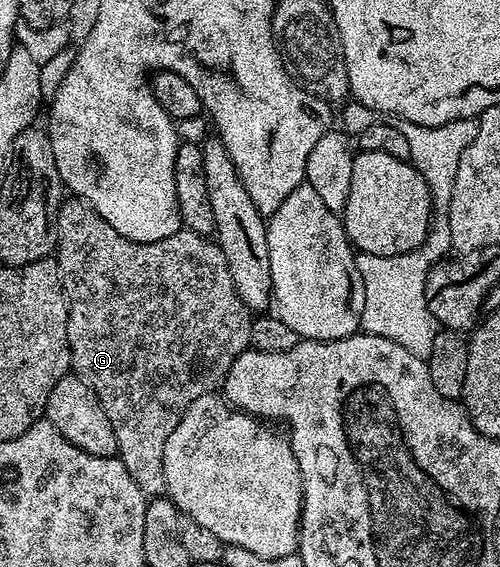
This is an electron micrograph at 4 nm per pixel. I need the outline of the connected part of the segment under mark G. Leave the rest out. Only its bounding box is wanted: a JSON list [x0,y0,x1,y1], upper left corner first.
[54,196,253,499]

